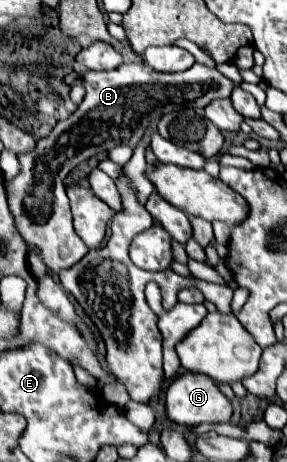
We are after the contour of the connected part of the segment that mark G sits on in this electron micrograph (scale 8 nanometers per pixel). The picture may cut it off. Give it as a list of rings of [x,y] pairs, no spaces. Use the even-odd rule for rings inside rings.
[[[185,372],[183,376],[175,378],[169,384],[165,392],[165,408],[167,408],[167,416],[173,422],[185,424],[185,426],[199,426],[203,422],[209,422],[209,424],[229,422],[233,416],[233,406],[229,398],[219,390],[217,382],[213,382],[205,374],[191,374],[191,372]]]

